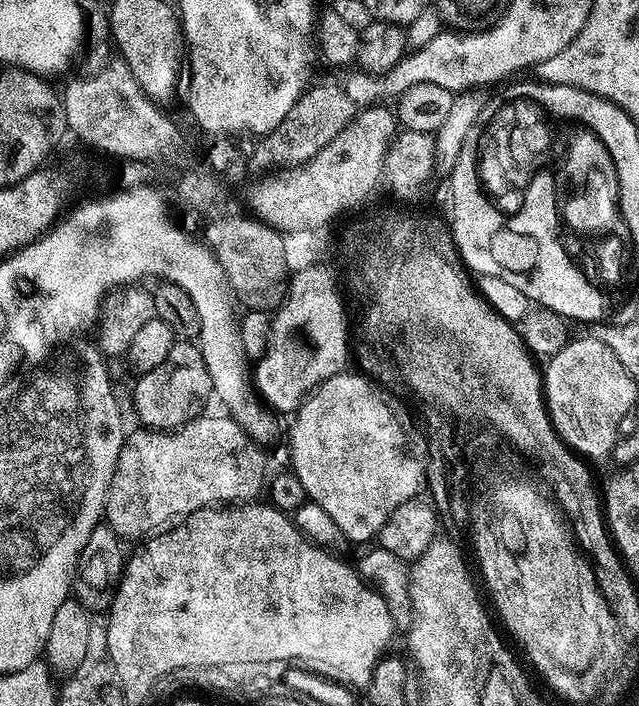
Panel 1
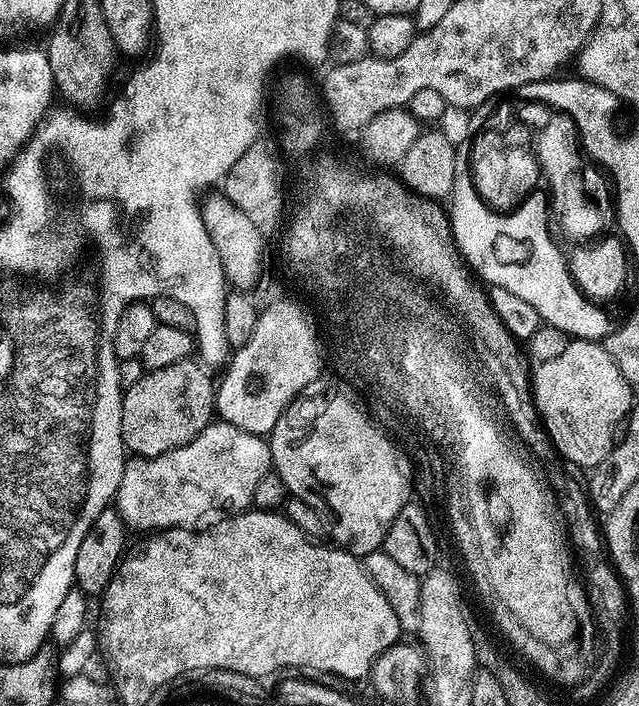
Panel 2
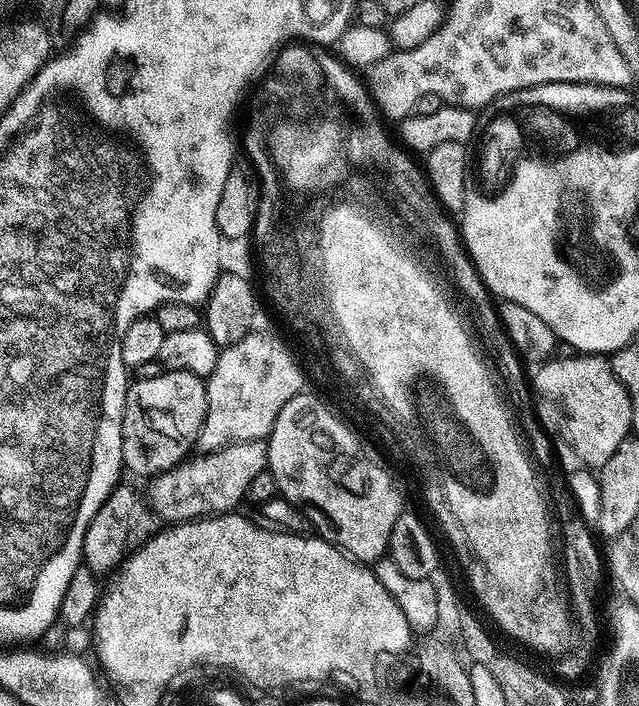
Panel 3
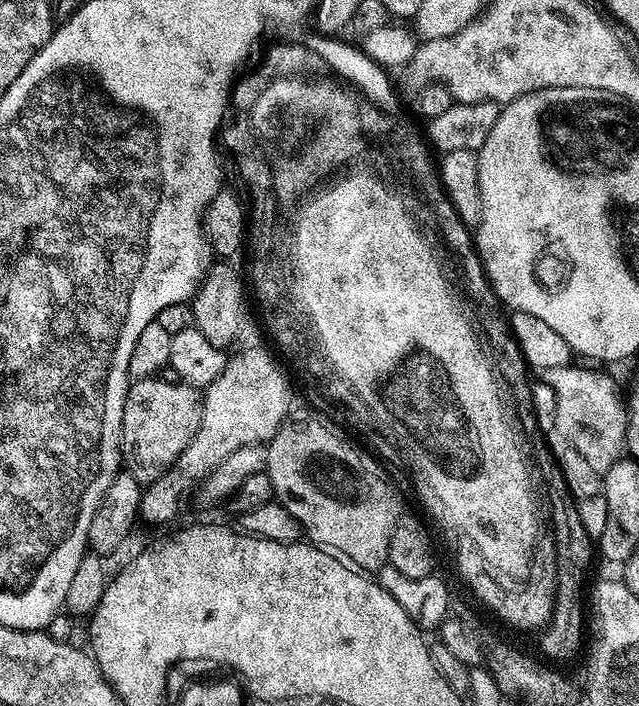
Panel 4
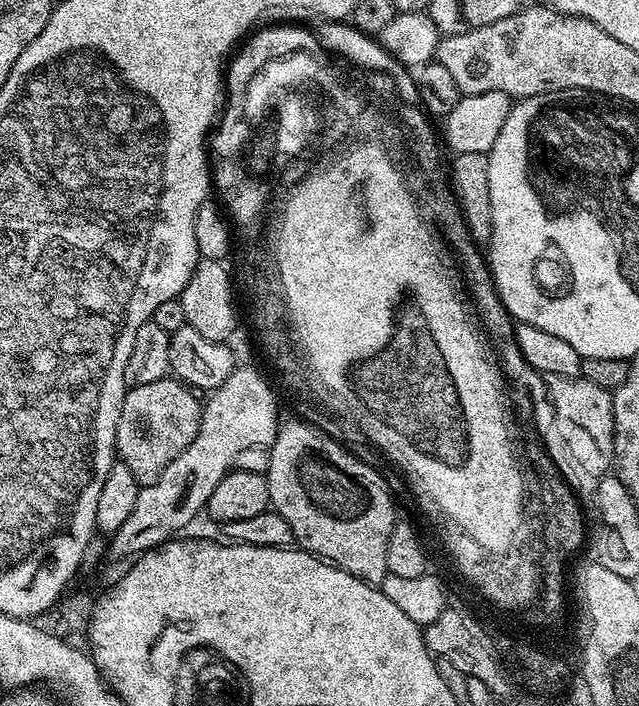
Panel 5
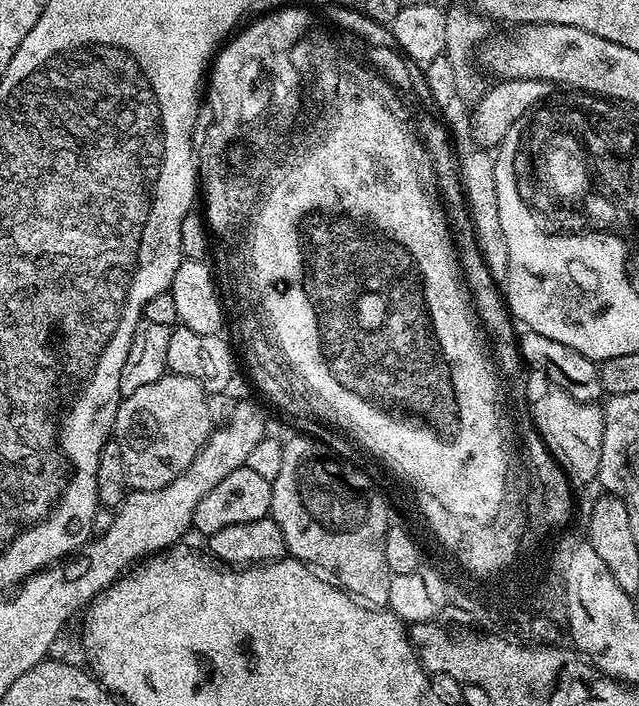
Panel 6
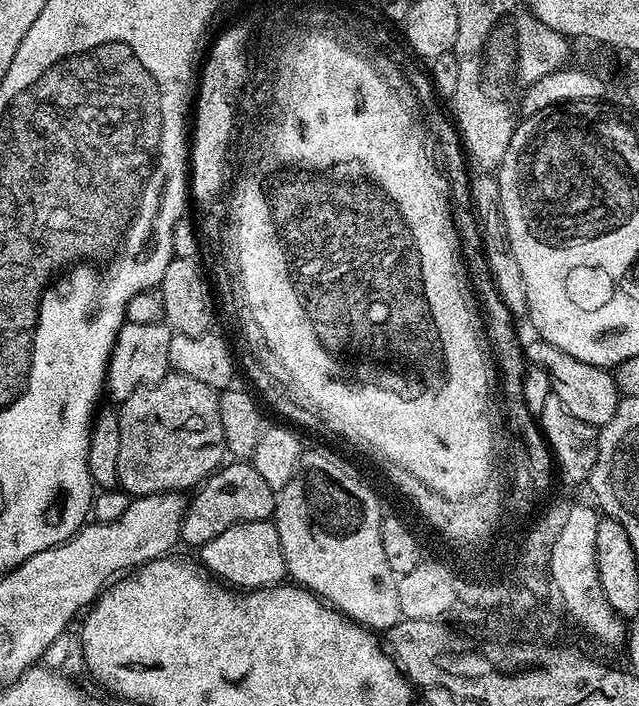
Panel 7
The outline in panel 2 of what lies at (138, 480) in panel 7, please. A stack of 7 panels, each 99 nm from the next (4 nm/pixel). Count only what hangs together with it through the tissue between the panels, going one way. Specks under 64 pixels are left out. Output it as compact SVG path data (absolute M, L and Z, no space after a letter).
M195 359L145 371L122 392L122 438L133 457L161 456L203 432L214 420L214 380Z

